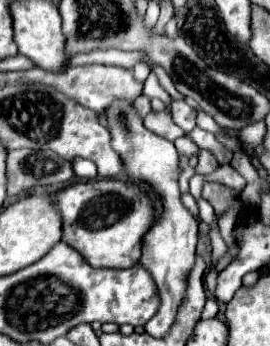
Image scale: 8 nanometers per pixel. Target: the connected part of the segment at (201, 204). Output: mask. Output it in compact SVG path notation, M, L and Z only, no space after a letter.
M198 200L198 208L200 208L200 218L210 226L210 232L212 232L212 228L214 228L214 210L212 210L212 206L206 202L206 200Z

